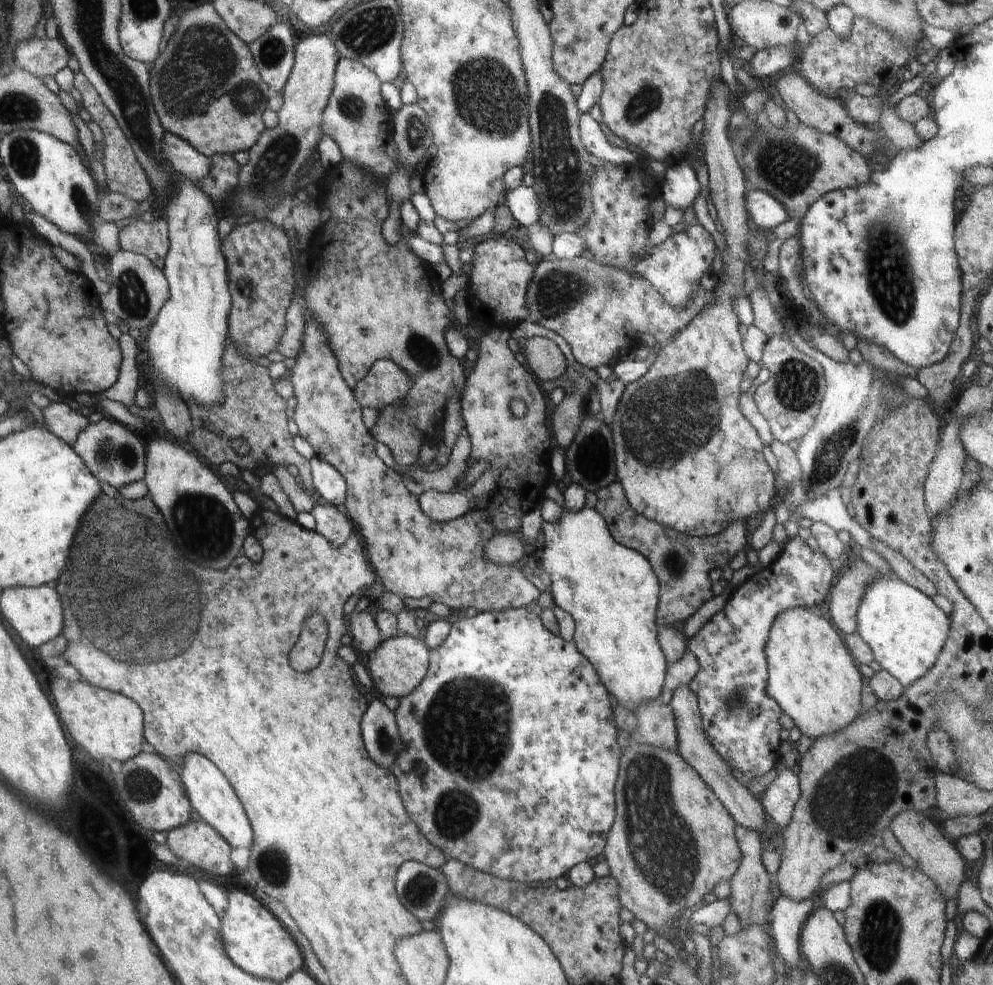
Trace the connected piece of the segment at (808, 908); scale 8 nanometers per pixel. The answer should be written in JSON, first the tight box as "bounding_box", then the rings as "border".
{"bounding_box":[769,896,819,967],"border":[[[780,896],[773,902],[769,912],[769,935],[774,938],[775,950],[787,967],[800,965],[803,960],[799,936],[818,902],[819,896],[804,901]]]}

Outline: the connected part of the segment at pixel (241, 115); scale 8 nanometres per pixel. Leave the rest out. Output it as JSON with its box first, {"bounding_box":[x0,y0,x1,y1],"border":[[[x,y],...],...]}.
{"bounding_box":[152,3,266,155],"border":[[[205,3],[184,12],[178,20],[176,32],[166,42],[164,54],[156,58],[152,72],[152,102],[159,121],[168,135],[184,139],[200,154],[234,155],[251,149],[264,130],[263,113],[266,112],[266,82],[253,52],[235,35],[216,12],[213,3]]]}

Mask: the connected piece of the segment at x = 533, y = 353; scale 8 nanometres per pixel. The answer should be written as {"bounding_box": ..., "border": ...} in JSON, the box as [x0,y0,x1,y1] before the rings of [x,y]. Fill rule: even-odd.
{"bounding_box":[524,337,567,380],"border":[[[544,337],[525,339],[524,354],[528,371],[538,380],[556,380],[567,375],[567,360],[554,341]]]}

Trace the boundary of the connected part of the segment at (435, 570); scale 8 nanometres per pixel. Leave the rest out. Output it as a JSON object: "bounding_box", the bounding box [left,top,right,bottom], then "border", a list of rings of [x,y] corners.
{"bounding_box":[287,309,539,613],"border":[[[307,309],[305,311],[305,331],[301,349],[295,358],[294,367],[287,372],[297,400],[293,419],[298,426],[299,435],[311,444],[314,456],[329,462],[346,481],[348,496],[344,506],[348,510],[348,516],[358,526],[358,536],[362,534],[366,542],[367,560],[376,570],[374,576],[380,576],[387,590],[401,599],[429,598],[434,603],[444,603],[455,610],[474,608],[478,613],[485,613],[502,611],[508,607],[523,608],[534,602],[539,596],[539,591],[522,572],[515,568],[510,569],[508,565],[496,564],[485,555],[486,542],[496,532],[496,528],[488,520],[490,514],[486,510],[470,510],[464,516],[450,522],[432,522],[420,510],[416,498],[406,490],[400,474],[396,474],[378,458],[374,438],[362,422],[363,407],[340,372],[336,355],[329,345],[329,336],[321,322],[317,321],[312,313],[308,314]]]}

